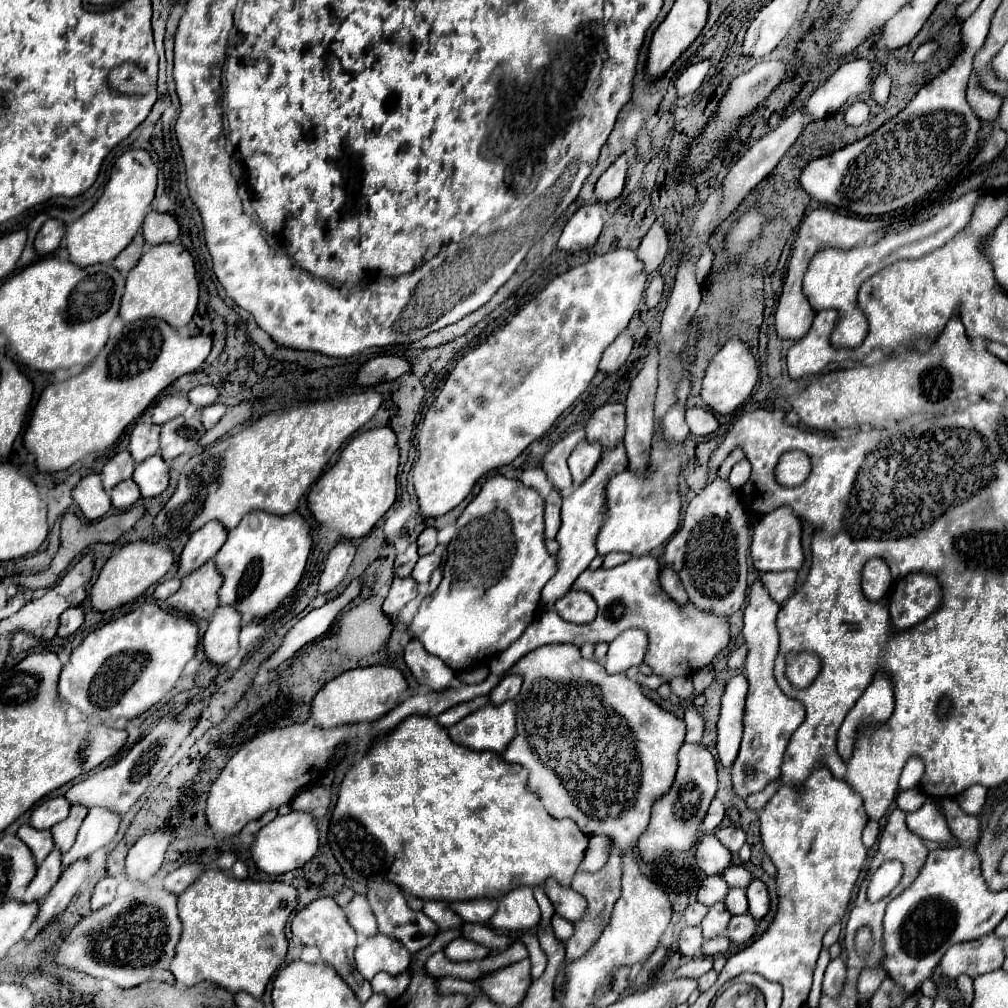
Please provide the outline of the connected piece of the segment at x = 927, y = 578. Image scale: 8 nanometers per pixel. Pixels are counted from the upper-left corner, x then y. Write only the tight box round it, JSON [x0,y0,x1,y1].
[890,573,940,631]

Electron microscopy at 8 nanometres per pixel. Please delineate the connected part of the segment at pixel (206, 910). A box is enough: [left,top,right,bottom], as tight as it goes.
[170,869,298,997]

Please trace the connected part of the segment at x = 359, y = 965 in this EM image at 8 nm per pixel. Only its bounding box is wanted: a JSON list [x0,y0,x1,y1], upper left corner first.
[356,935,412,981]

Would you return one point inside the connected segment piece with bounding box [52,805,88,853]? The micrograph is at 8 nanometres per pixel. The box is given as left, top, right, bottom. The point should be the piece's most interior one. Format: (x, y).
(65, 832)

